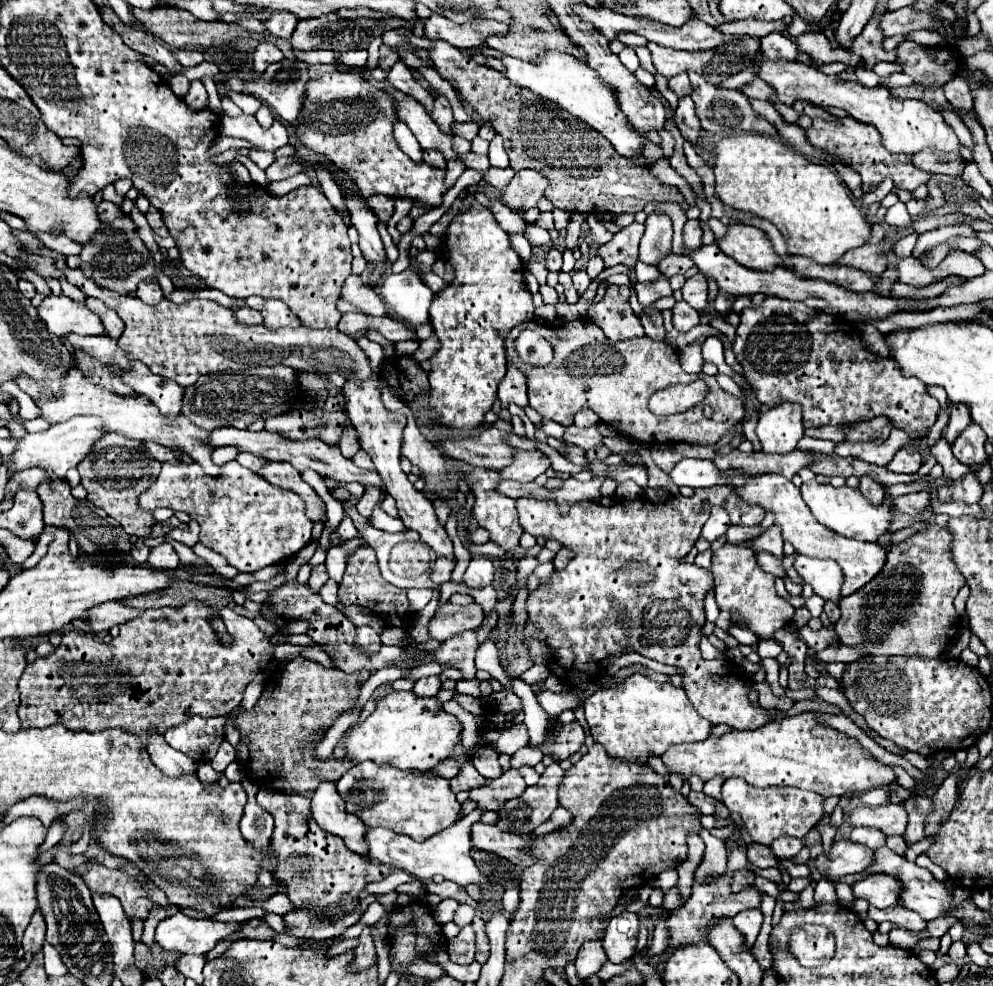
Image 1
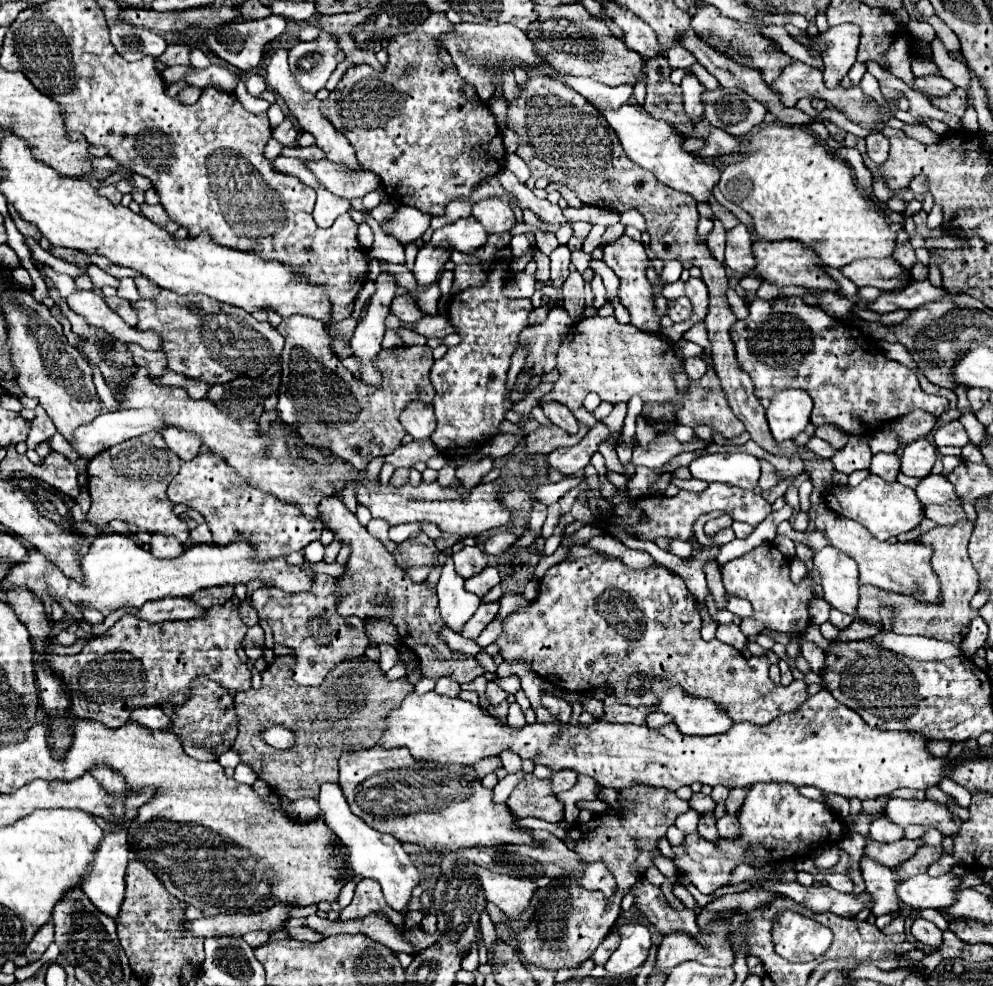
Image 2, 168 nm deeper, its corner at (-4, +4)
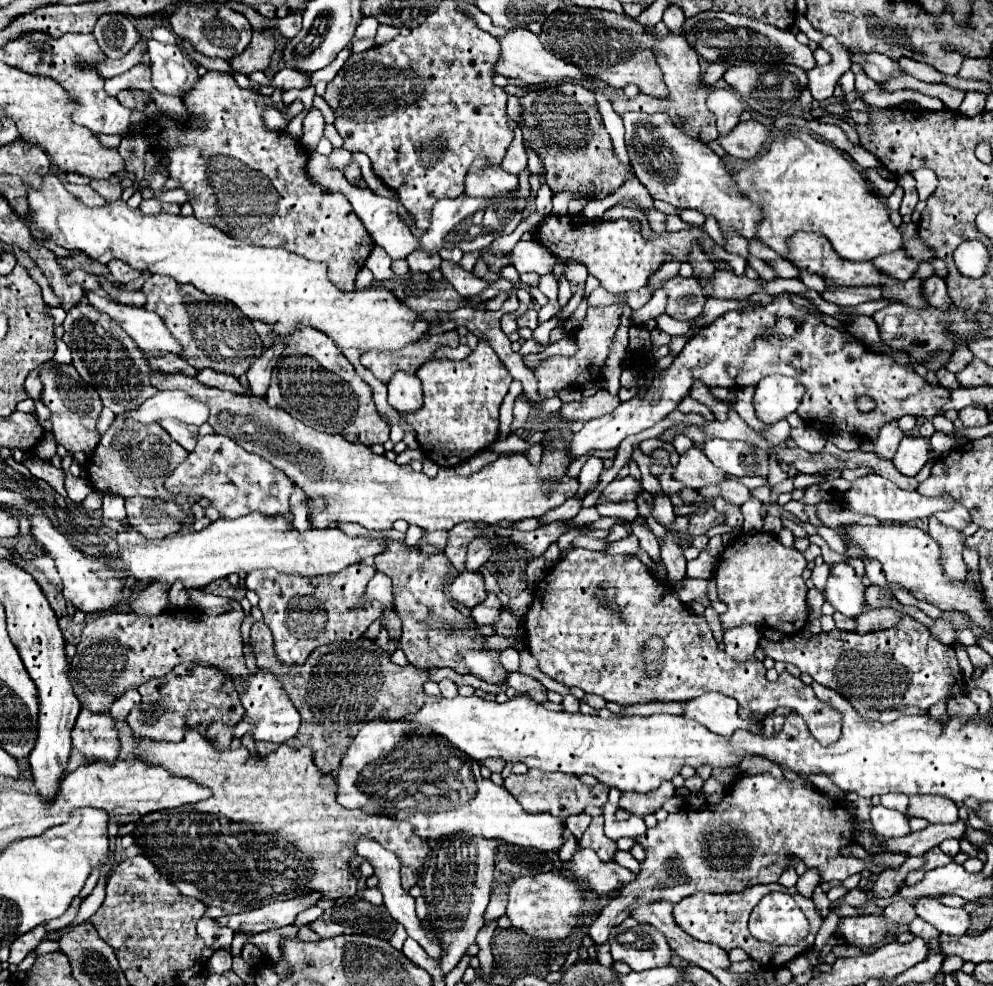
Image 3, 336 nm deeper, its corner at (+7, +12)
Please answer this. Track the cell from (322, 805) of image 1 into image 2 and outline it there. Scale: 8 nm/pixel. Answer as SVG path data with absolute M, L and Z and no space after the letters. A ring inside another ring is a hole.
M324 782L320 786L320 796L318 796L320 808L322 808L322 816L326 826L340 838L340 842L348 848L348 860L352 864L352 870L356 876L362 878L372 878L382 886L384 892L384 900L390 908L404 912L406 902L410 900L410 892L412 888L418 884L420 874L418 868L414 866L412 858L404 852L402 844L390 836L390 834L382 834L374 828L370 828L360 816L354 816L340 786L336 782Z

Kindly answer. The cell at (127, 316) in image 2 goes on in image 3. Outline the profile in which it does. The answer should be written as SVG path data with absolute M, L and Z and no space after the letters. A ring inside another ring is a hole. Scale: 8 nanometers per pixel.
M109 282L101 284L101 288L105 288L109 292L109 296L113 300L117 300L119 304L129 304L129 306L143 306L145 304L145 294L141 290L121 290Z

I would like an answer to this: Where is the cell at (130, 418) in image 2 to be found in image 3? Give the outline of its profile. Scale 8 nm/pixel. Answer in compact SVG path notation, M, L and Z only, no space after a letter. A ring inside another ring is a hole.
M165 390L145 400L141 408L127 412L127 414L119 414L117 418L131 418L143 424L153 424L163 418L179 418L185 424L201 426L209 418L209 406L205 402L197 402L187 392Z

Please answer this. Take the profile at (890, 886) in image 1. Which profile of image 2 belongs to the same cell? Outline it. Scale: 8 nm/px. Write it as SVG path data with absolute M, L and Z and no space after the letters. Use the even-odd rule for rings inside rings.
M918 874L896 882L896 894L902 904L912 908L944 908L952 904L952 888L958 888L958 876L944 874L932 878Z

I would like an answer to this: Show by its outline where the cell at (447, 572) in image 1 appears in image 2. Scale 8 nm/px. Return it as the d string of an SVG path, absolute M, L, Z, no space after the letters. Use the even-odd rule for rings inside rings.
M464 546L452 558L454 558L454 570L462 578L474 576L474 572L480 572L488 564L486 554L482 554L478 546Z

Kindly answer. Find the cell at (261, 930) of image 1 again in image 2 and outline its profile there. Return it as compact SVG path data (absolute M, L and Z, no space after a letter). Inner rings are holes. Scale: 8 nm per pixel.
M286 920L286 926L282 928L290 938L294 940L300 940L300 942L318 942L322 940L322 936L310 928L304 928L304 926L292 926L288 920Z

